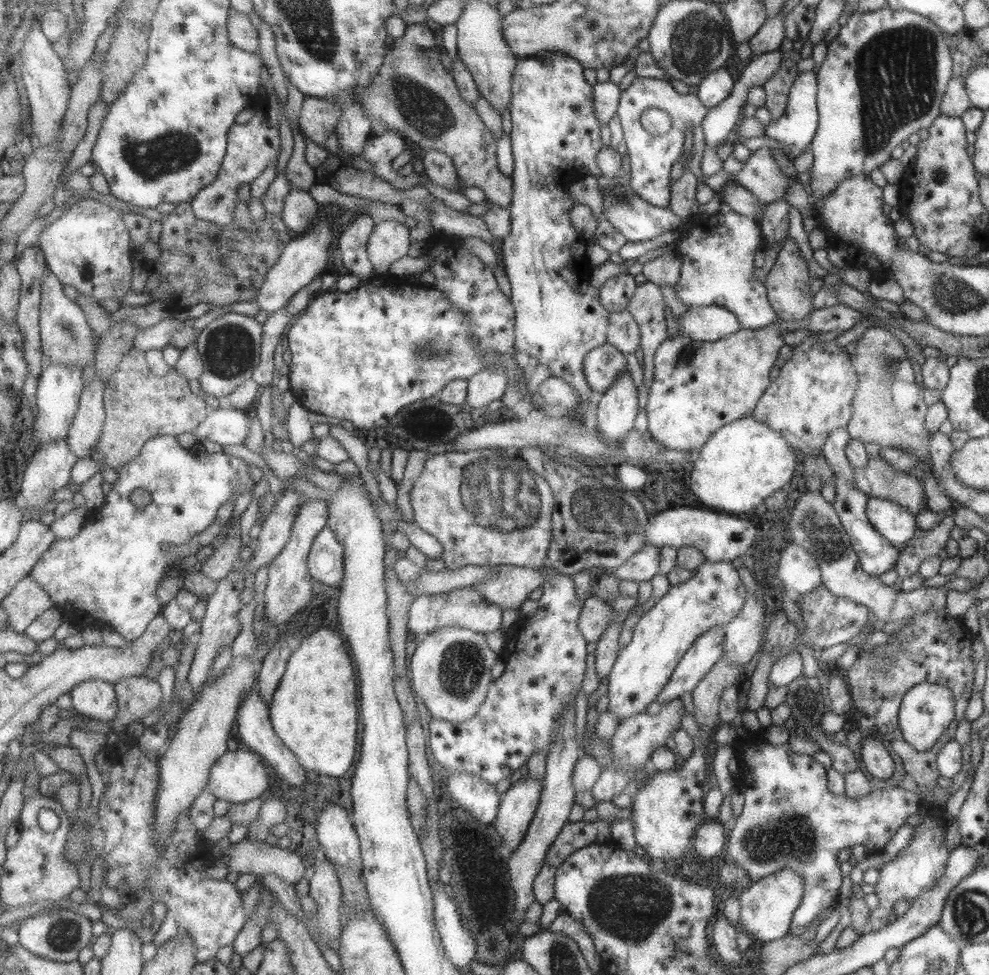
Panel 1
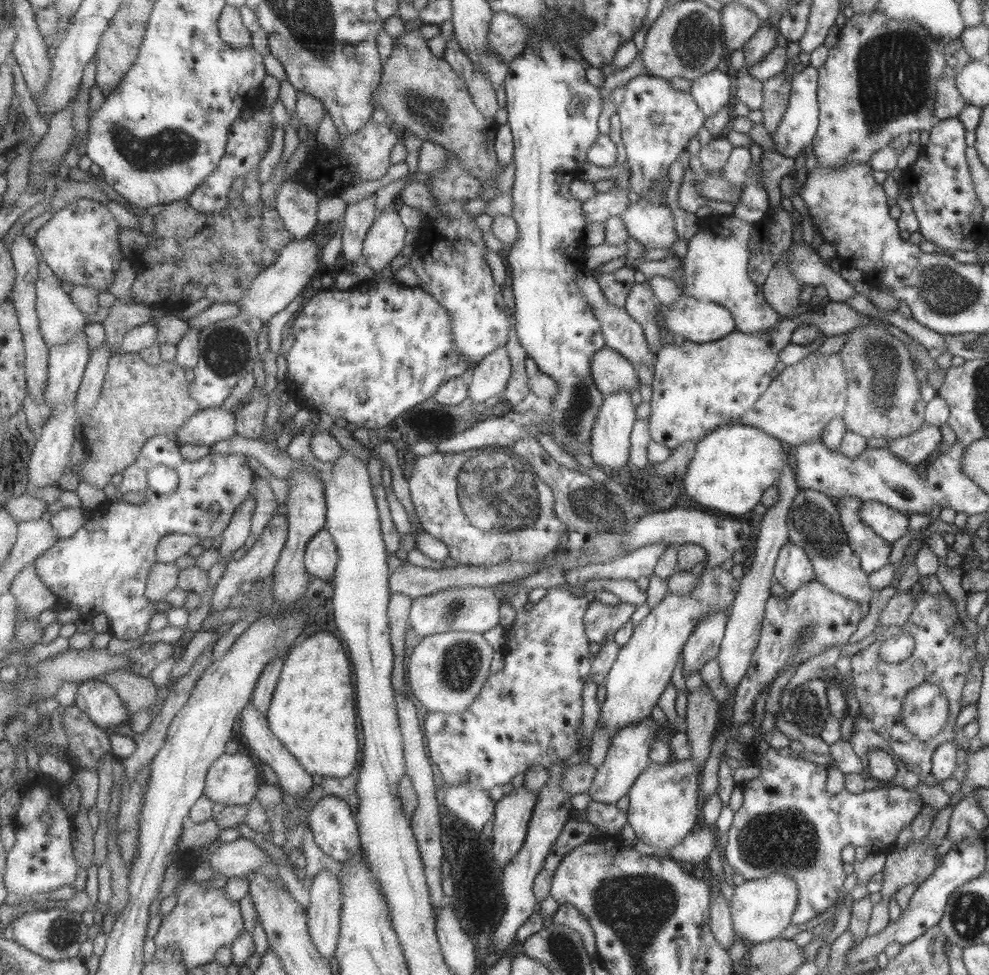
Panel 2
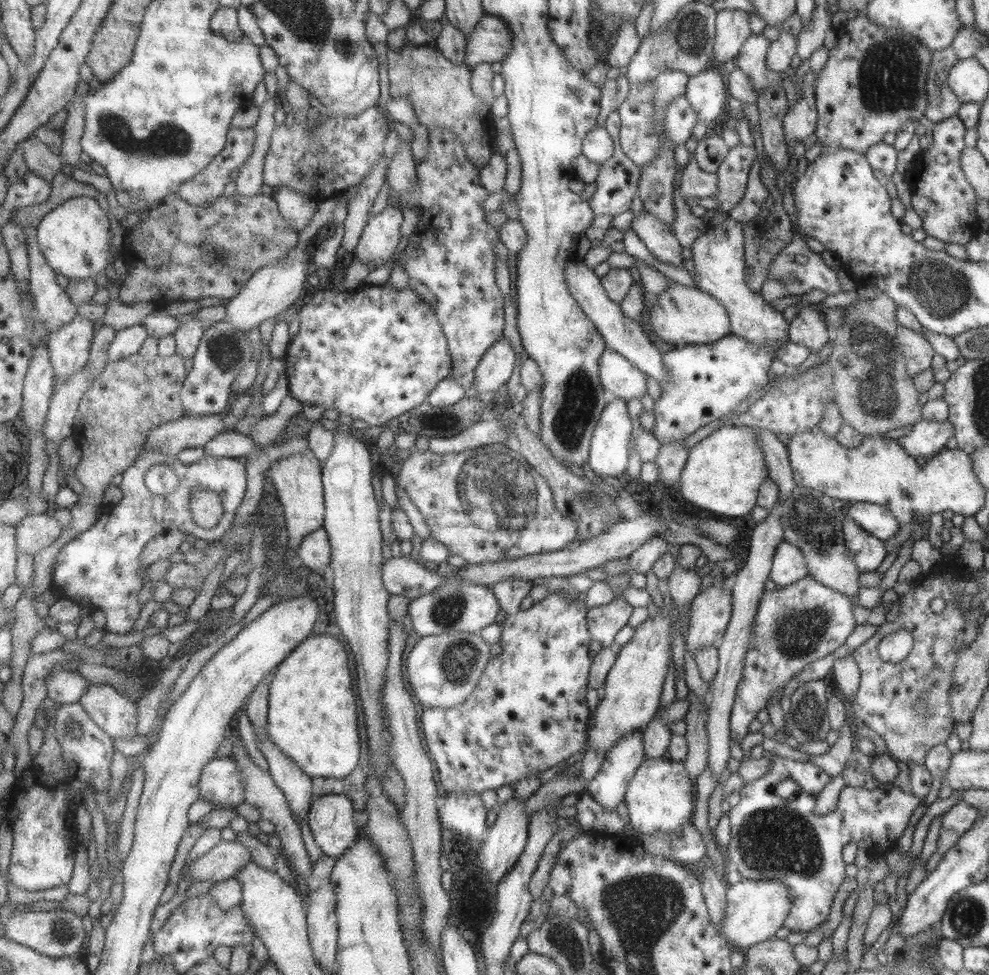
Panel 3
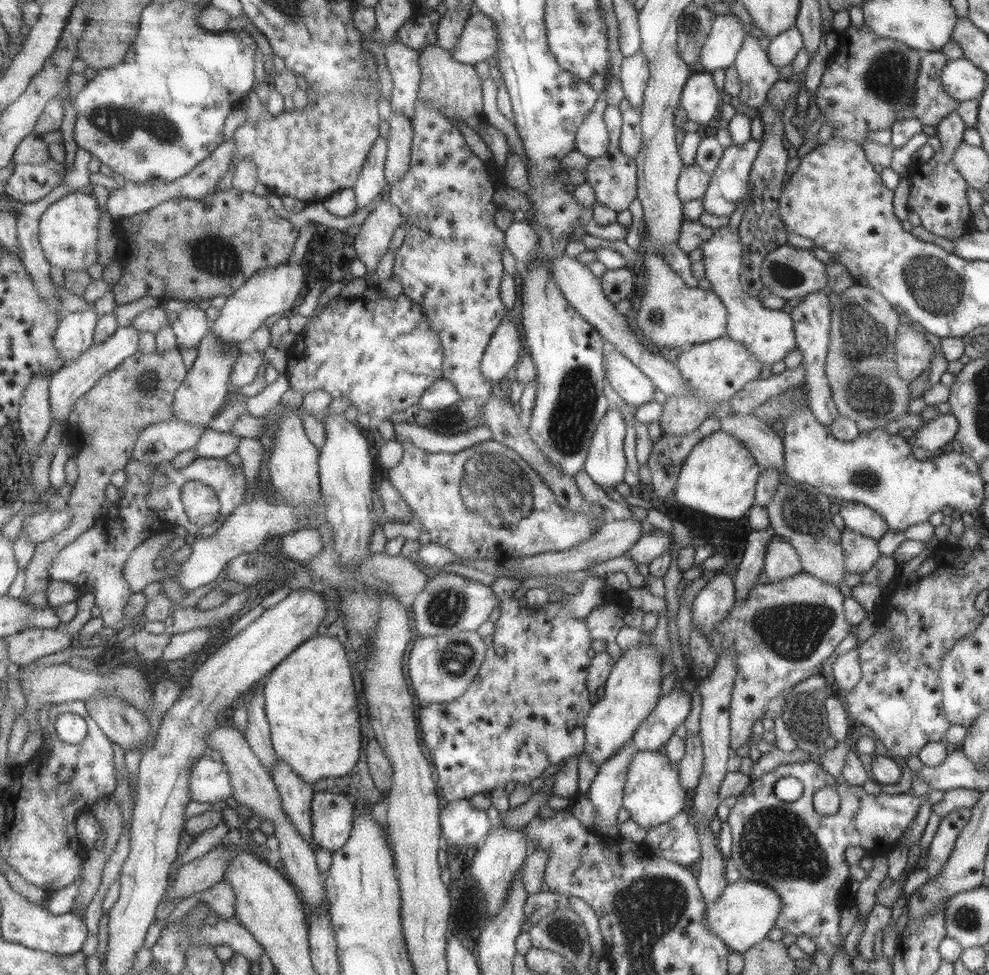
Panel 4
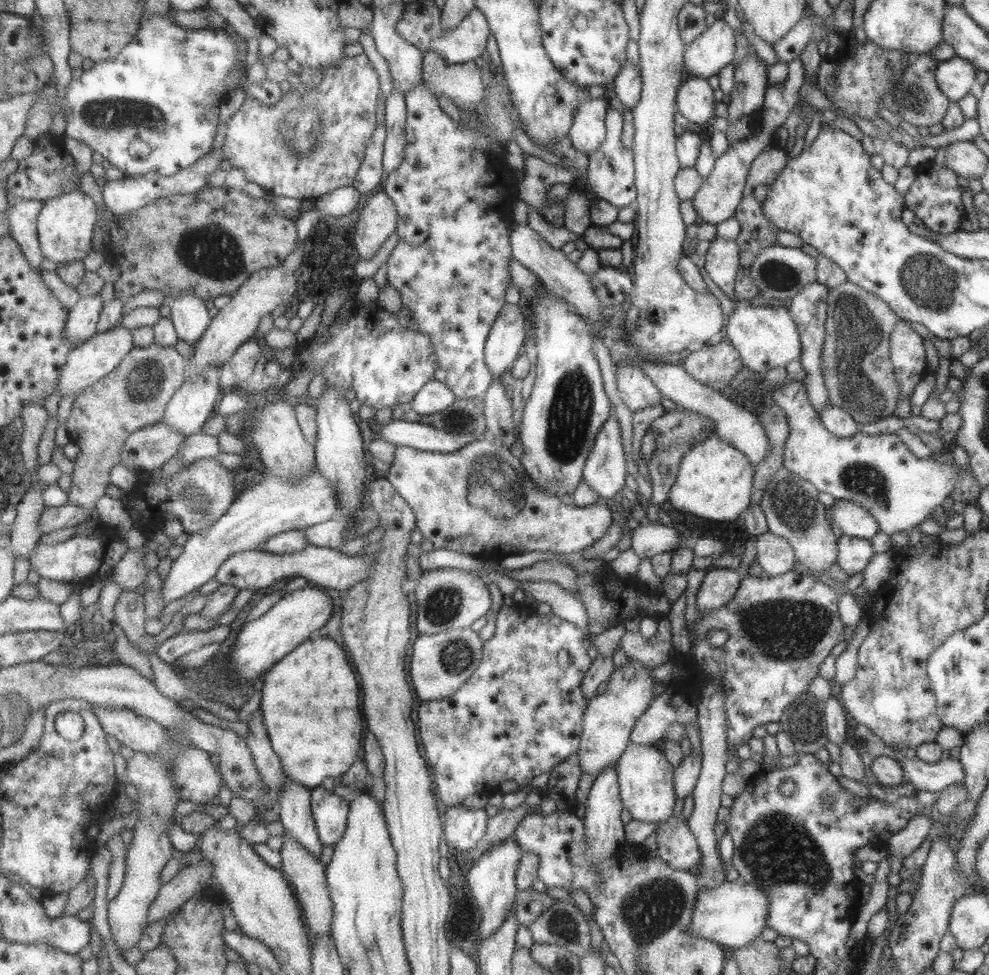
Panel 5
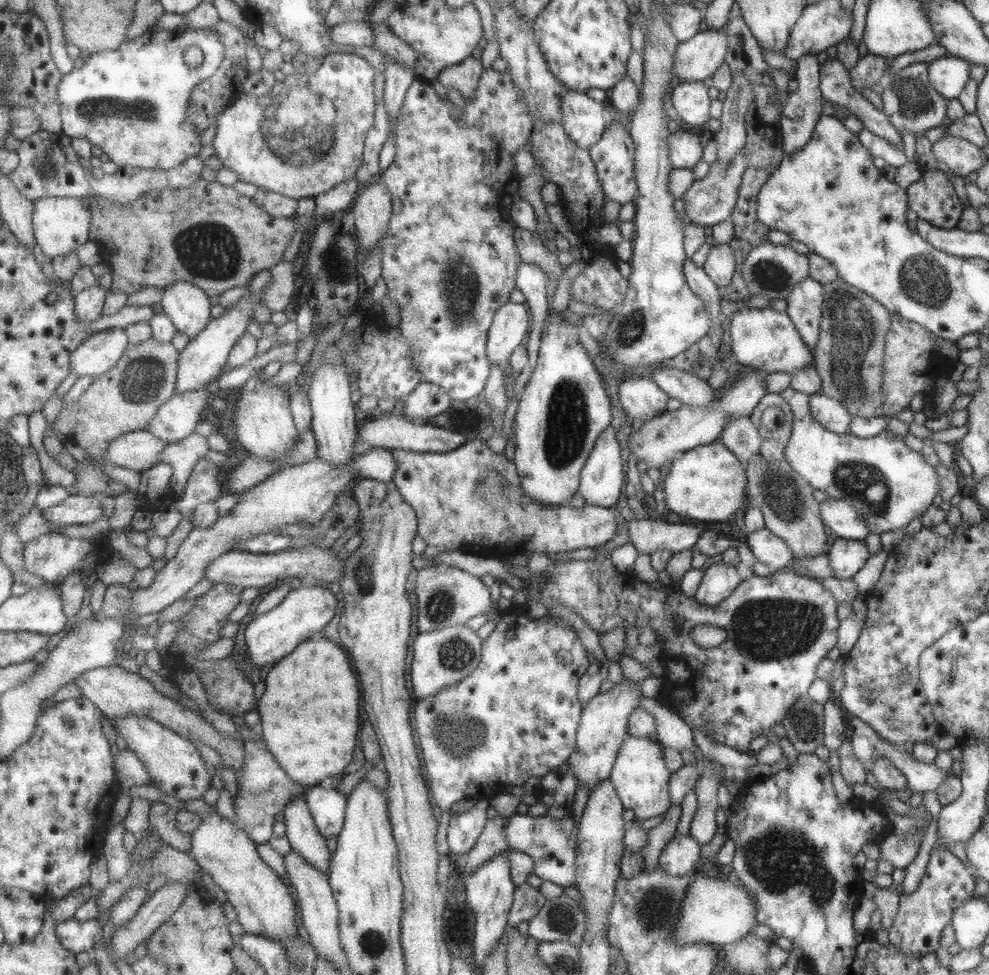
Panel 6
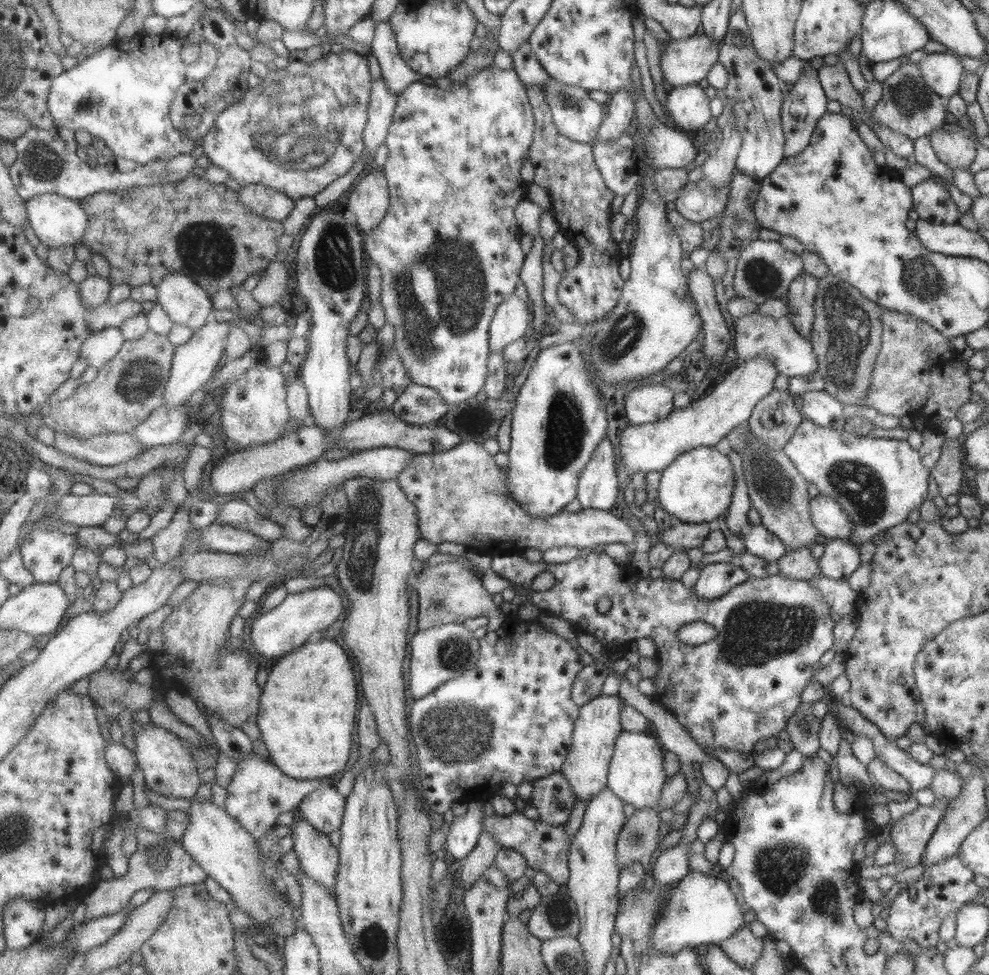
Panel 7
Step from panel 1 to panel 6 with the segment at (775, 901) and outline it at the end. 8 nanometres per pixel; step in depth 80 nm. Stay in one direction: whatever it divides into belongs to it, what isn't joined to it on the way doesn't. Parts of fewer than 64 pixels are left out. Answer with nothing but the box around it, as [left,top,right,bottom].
[672,873,756,947]

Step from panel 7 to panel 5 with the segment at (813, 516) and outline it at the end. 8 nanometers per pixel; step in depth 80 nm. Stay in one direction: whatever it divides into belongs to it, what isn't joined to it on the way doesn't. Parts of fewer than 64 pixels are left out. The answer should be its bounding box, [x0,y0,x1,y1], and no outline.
[828,500,879,540]

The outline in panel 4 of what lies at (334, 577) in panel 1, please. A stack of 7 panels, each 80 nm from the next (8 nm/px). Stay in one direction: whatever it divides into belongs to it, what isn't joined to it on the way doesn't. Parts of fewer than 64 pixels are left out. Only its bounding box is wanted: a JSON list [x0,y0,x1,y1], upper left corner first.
[281,528,326,562]

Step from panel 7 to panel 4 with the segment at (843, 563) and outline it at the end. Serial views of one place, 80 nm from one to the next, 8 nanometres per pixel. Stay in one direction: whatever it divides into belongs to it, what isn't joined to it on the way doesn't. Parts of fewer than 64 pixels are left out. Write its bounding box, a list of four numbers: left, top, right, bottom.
[840,527,880,574]

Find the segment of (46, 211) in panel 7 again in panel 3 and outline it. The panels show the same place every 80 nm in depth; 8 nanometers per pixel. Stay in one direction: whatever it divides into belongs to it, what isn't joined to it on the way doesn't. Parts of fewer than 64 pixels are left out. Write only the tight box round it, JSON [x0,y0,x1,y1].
[37,196,111,280]

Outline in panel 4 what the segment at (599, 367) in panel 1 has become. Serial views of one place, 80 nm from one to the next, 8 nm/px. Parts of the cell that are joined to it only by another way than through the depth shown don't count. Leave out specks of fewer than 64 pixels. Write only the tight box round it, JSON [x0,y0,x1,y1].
[604,348,655,406]

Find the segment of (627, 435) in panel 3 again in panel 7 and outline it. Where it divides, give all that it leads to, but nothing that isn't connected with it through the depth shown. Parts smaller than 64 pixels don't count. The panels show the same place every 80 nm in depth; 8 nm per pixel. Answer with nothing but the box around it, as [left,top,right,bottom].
[576,437,617,510]

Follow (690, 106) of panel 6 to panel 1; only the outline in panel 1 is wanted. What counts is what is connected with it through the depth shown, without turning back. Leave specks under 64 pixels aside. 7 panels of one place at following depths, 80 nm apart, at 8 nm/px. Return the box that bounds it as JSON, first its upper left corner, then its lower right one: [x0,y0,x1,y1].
[696,68,735,110]

